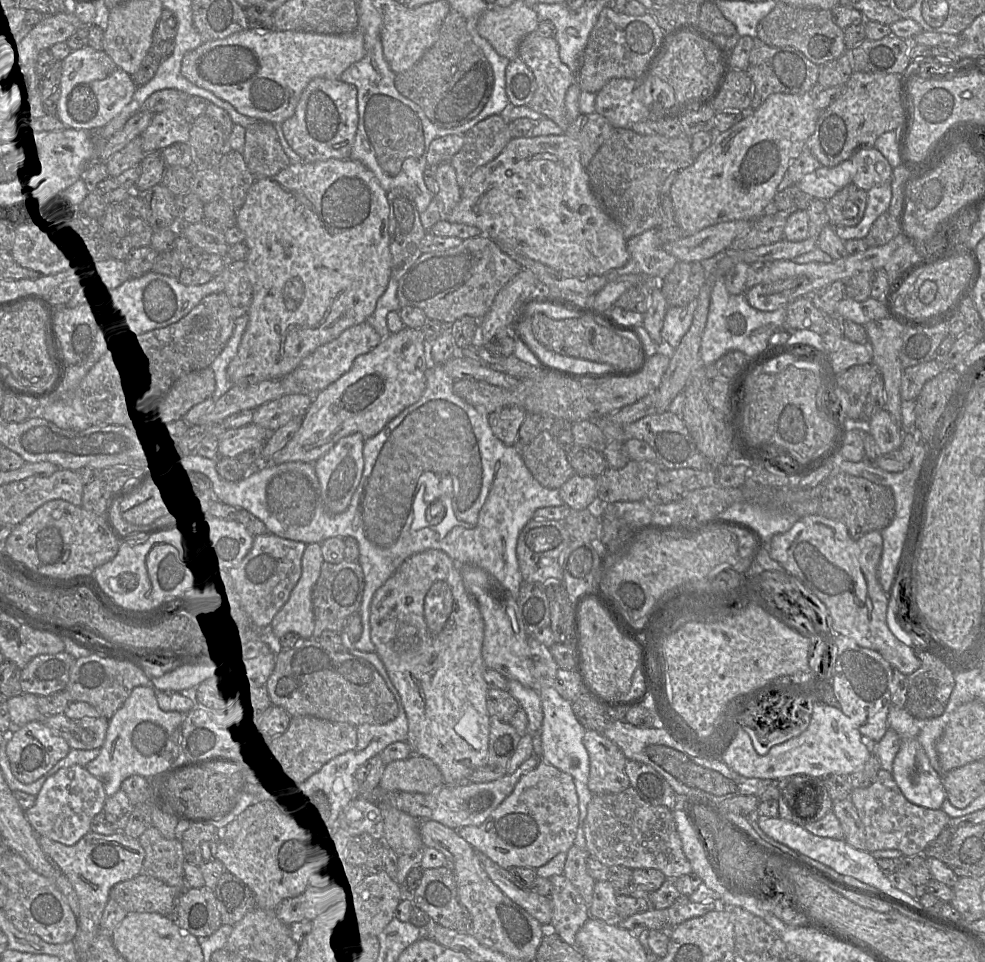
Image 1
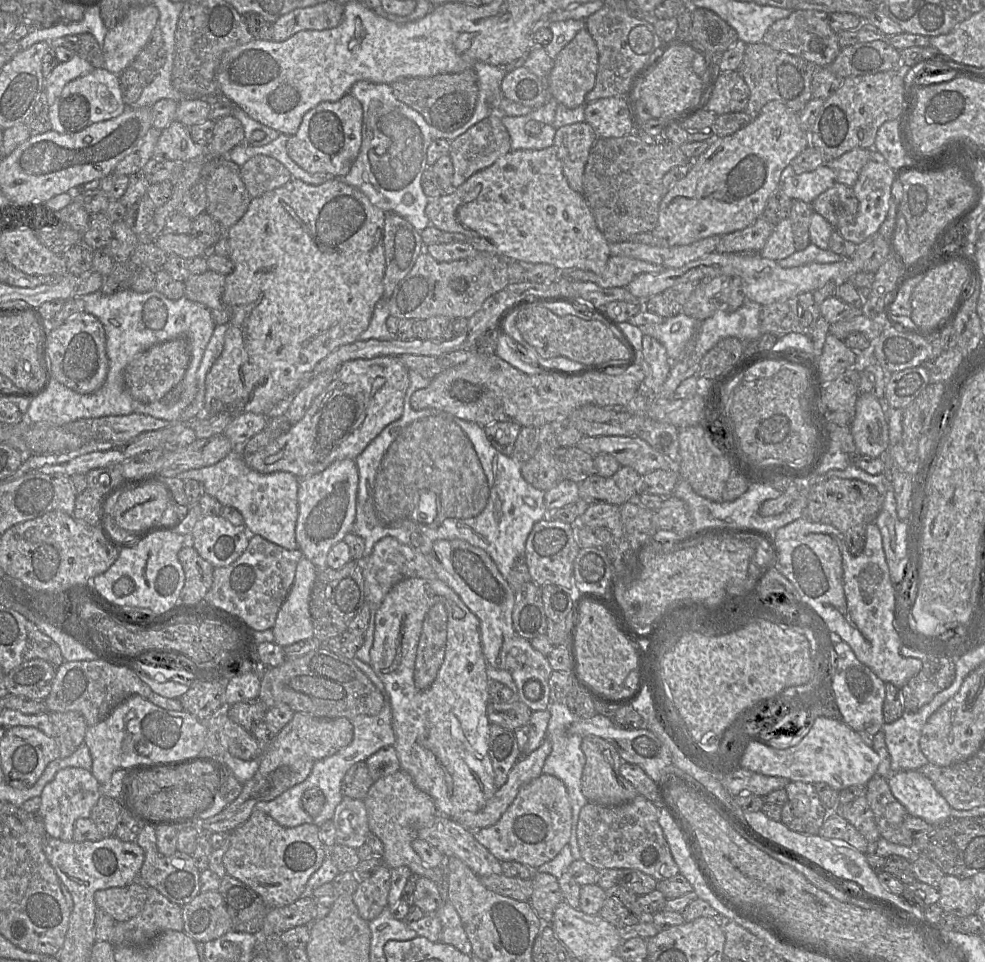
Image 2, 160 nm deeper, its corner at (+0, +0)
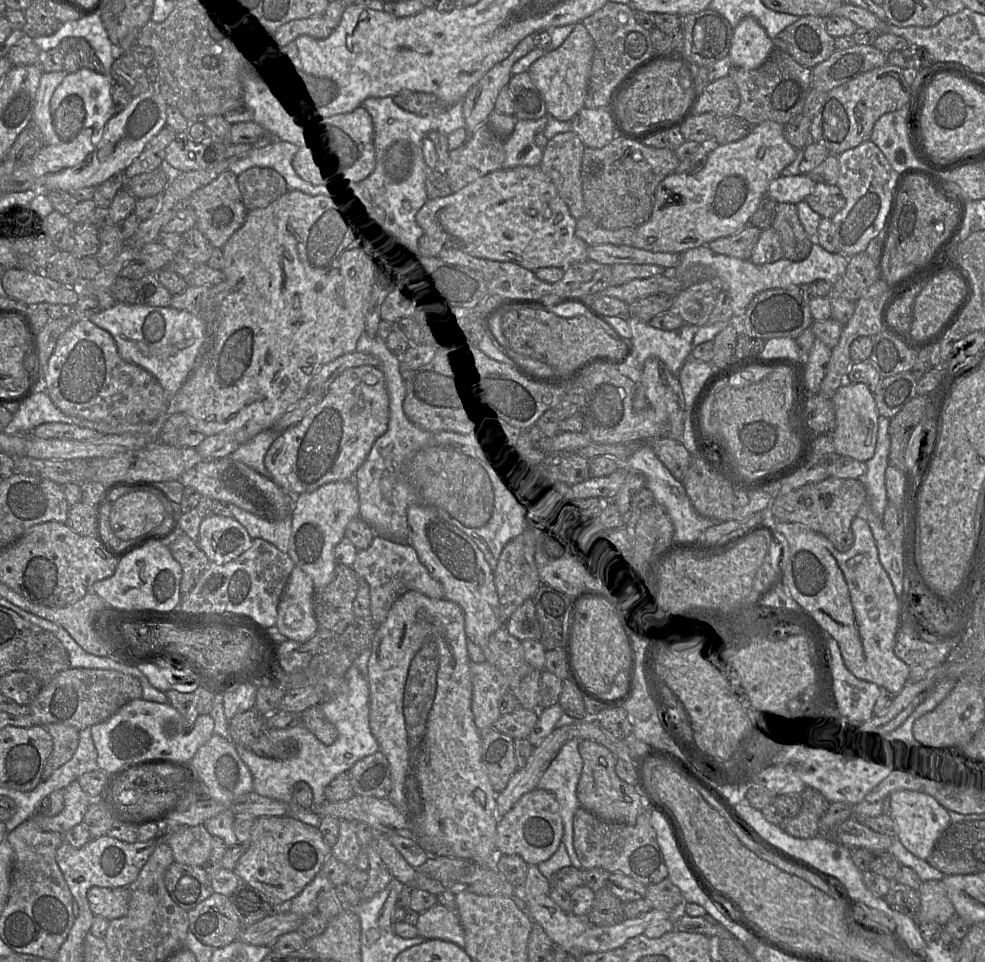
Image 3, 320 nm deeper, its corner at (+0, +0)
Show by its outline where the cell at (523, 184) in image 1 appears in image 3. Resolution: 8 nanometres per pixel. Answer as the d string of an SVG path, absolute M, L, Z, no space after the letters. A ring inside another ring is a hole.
M518 166L511 169L499 169L493 171L477 180L469 183L457 192L453 192L448 196L428 199L425 204L419 209L415 216L416 223L420 229L421 235L424 235L432 240L440 242L447 248L459 249L470 256L488 259L499 262L512 262L527 270L535 271L539 268L556 267L566 269L573 263L583 262L588 259L589 246L575 235L577 220L570 214L566 203L560 198L557 190L551 180L541 170L539 166Z

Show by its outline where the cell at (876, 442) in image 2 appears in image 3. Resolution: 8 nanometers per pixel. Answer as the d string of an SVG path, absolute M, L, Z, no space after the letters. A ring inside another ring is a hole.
M844 383L831 396L836 425L832 439L837 455L867 462L875 453L879 413L873 393L863 383Z

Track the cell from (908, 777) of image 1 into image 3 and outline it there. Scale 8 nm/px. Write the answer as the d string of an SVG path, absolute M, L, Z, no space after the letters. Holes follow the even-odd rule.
M912 790L894 791L889 795L889 815L896 824L896 837L913 855L926 860L935 842L951 823L948 810L932 796Z

